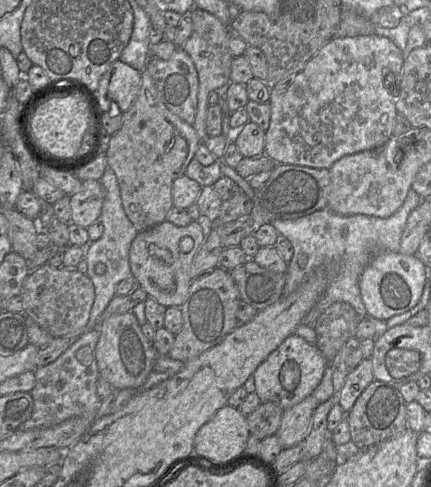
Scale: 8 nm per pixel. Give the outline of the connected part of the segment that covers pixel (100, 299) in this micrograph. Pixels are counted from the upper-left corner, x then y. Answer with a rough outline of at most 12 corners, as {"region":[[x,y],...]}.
{"region":[[115,172],[105,197],[100,239],[85,247],[96,327],[119,282],[134,278],[129,250],[139,233],[128,219]]}

